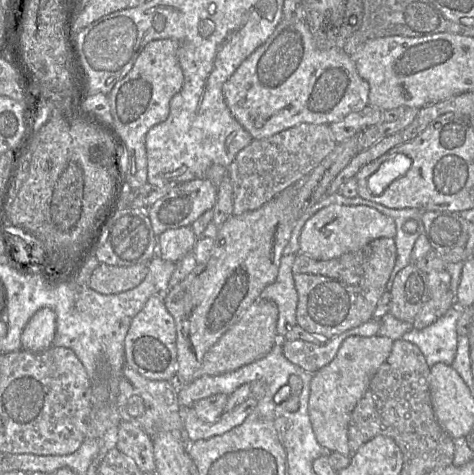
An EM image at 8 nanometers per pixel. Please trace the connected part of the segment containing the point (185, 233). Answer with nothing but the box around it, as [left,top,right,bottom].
[157,226,196,263]

